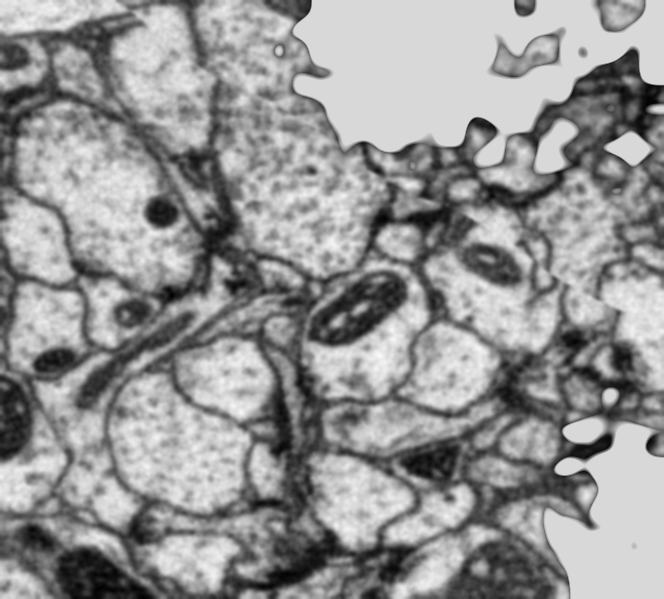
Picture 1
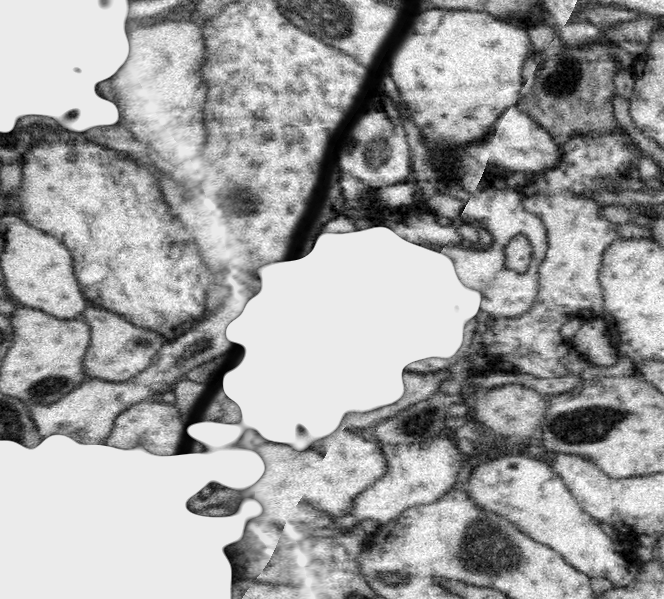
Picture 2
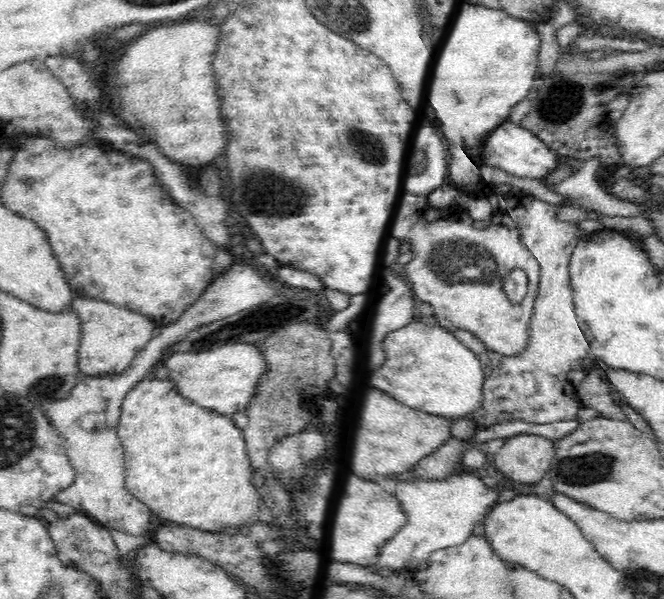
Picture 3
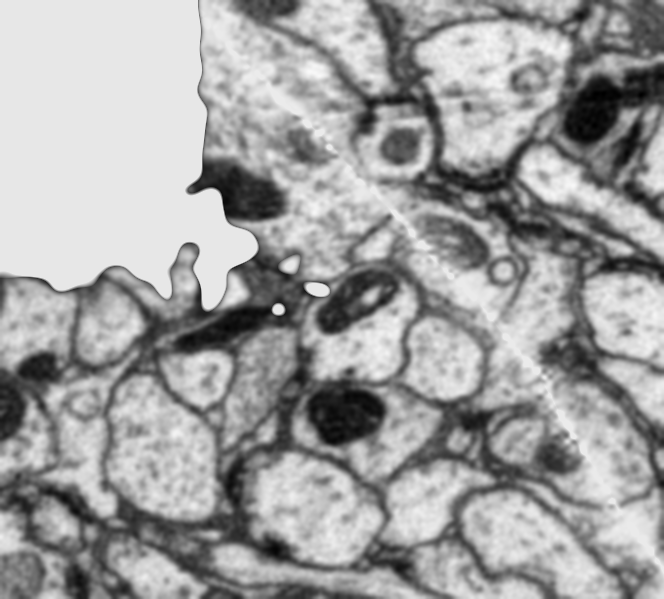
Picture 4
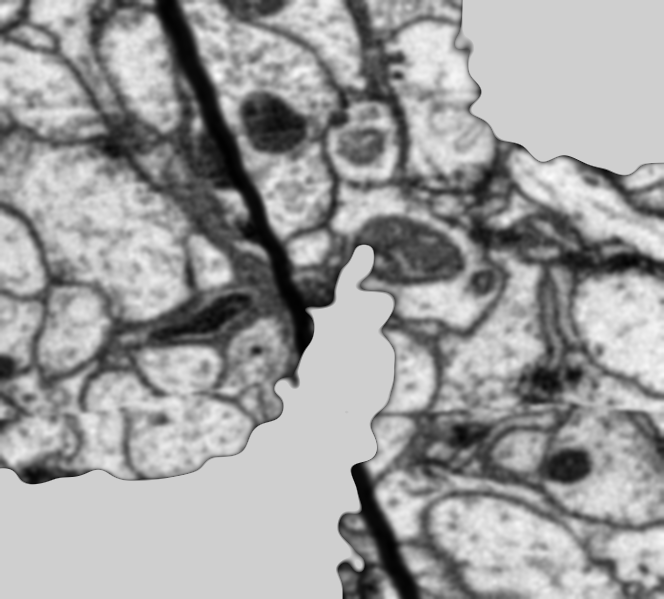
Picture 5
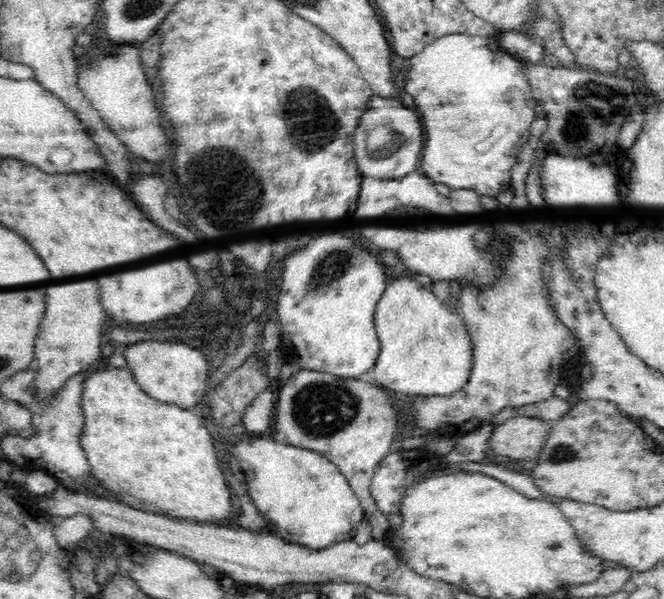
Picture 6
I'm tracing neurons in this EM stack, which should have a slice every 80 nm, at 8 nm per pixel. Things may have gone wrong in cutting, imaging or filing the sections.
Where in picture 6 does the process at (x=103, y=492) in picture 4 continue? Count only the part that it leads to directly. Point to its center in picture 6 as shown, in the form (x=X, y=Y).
(x=55, y=450)

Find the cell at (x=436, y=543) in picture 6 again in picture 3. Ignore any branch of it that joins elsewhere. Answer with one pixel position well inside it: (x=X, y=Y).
(x=530, y=530)

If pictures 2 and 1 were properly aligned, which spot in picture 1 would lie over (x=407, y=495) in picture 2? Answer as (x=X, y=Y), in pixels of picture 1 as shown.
(x=424, y=527)

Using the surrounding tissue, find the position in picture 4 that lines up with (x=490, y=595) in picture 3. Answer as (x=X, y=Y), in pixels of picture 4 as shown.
(x=473, y=588)

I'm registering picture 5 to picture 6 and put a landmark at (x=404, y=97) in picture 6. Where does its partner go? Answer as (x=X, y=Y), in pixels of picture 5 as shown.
(x=374, y=87)

